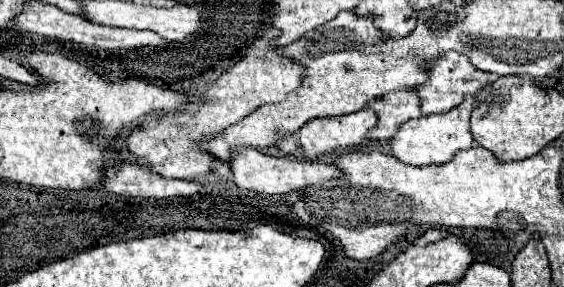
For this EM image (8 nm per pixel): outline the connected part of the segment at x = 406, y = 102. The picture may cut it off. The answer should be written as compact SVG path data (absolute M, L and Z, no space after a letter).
M396 90L388 92L384 98L374 100L368 104L378 114L378 126L370 132L370 138L374 140L390 140L398 132L400 122L406 122L410 118L420 118L420 102L416 90Z

